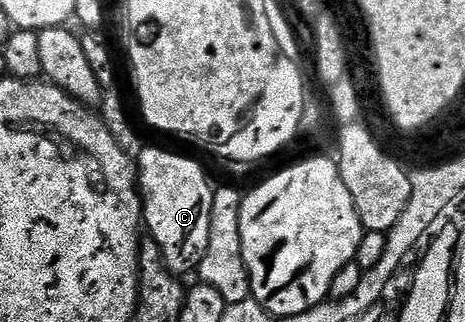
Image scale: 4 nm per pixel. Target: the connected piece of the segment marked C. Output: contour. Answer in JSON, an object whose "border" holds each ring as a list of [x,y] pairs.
{"border":[[[144,147],[137,156],[139,195],[143,198],[143,223],[150,239],[157,242],[169,270],[176,274],[194,273],[201,258],[205,258],[205,246],[209,246],[209,214],[213,210],[213,184],[207,181],[207,172],[195,160],[166,152],[163,148]]]}

